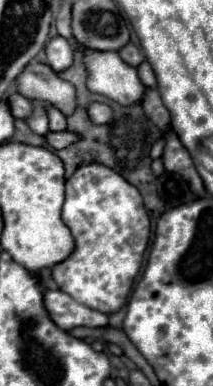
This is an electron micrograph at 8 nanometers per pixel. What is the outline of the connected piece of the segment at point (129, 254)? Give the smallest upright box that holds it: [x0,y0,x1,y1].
[51,162,151,314]

